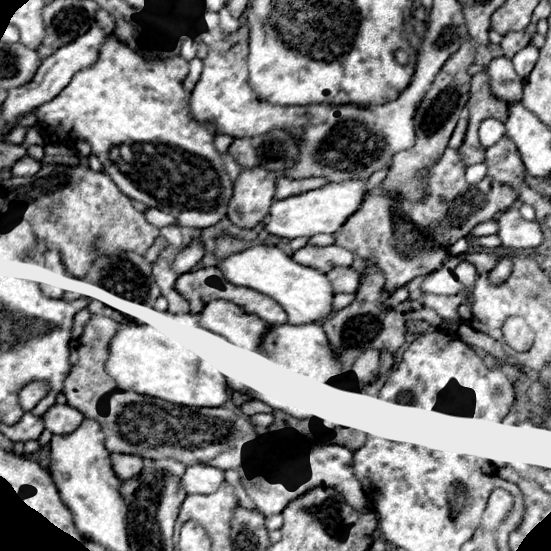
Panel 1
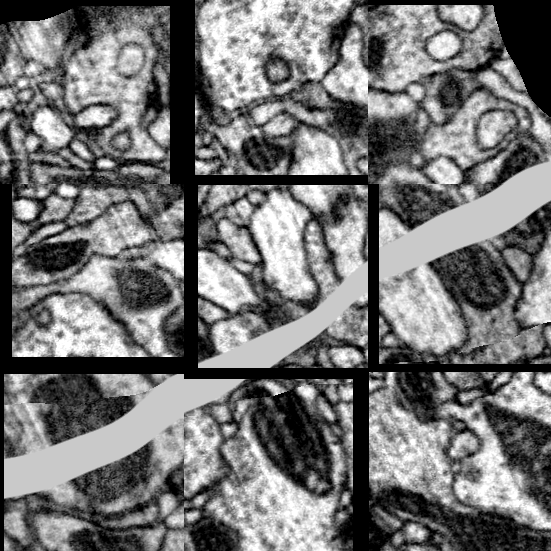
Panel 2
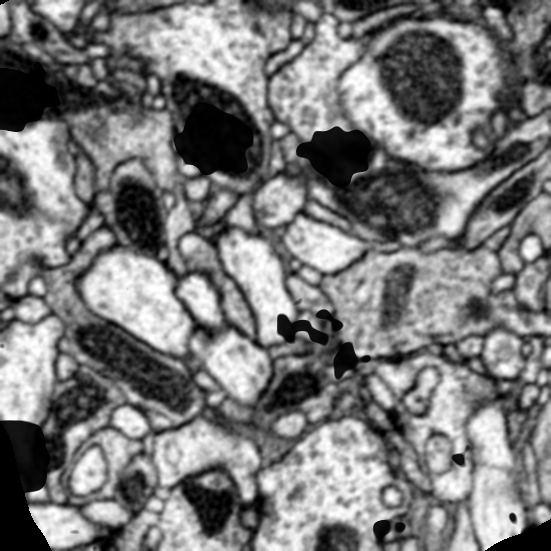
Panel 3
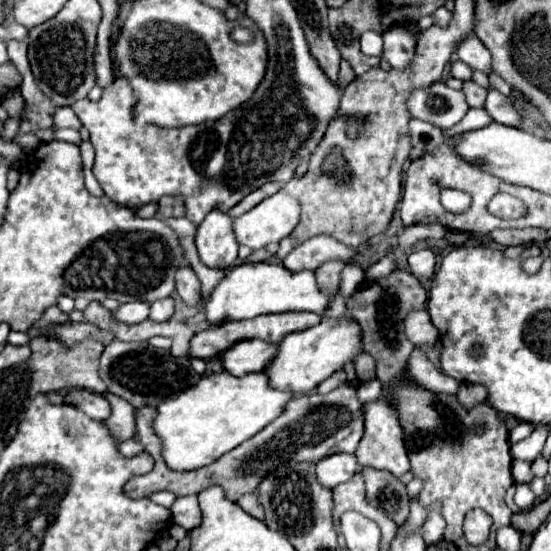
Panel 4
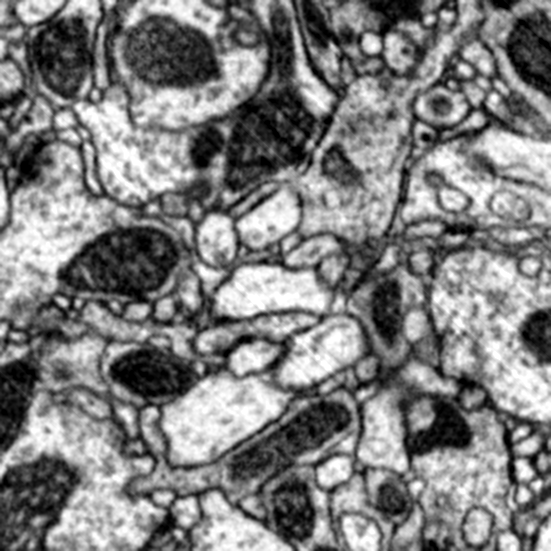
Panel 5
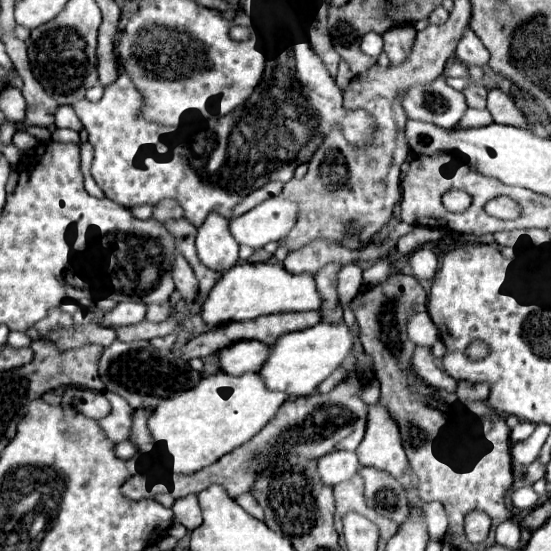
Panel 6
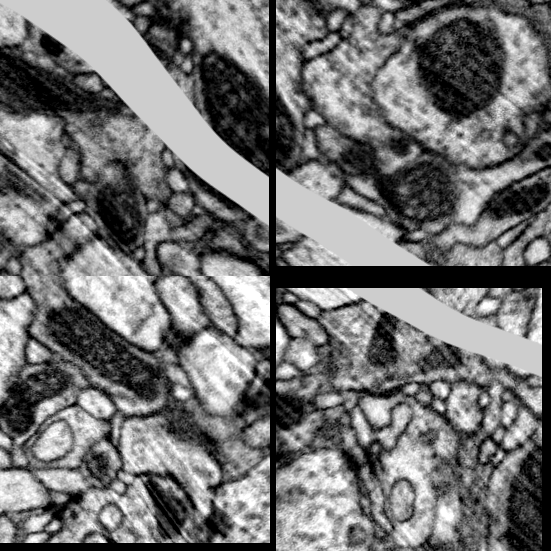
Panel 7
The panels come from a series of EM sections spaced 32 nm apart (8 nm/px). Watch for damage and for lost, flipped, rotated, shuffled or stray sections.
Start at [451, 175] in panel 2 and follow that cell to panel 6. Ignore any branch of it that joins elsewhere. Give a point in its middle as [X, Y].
[338, 467]

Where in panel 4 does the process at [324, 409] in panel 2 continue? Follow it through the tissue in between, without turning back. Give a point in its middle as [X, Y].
[136, 312]

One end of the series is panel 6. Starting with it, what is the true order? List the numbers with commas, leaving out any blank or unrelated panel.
6, 4, 5, 3, 7, 1, 2

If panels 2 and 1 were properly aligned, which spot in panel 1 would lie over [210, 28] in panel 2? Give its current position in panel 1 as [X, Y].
[490, 383]

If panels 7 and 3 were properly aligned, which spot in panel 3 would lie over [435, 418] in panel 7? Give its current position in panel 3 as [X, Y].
[470, 375]

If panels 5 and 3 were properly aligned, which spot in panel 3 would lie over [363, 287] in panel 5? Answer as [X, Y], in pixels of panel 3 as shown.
[299, 364]

